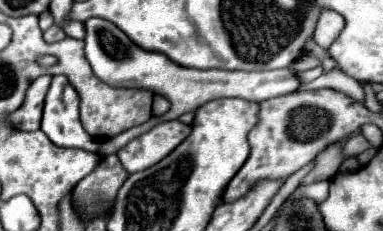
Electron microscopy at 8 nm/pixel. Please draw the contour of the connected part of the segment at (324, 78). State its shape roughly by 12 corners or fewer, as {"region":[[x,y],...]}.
{"region":[[340,70],[322,74],[298,90],[332,88],[364,100],[360,82]]}

